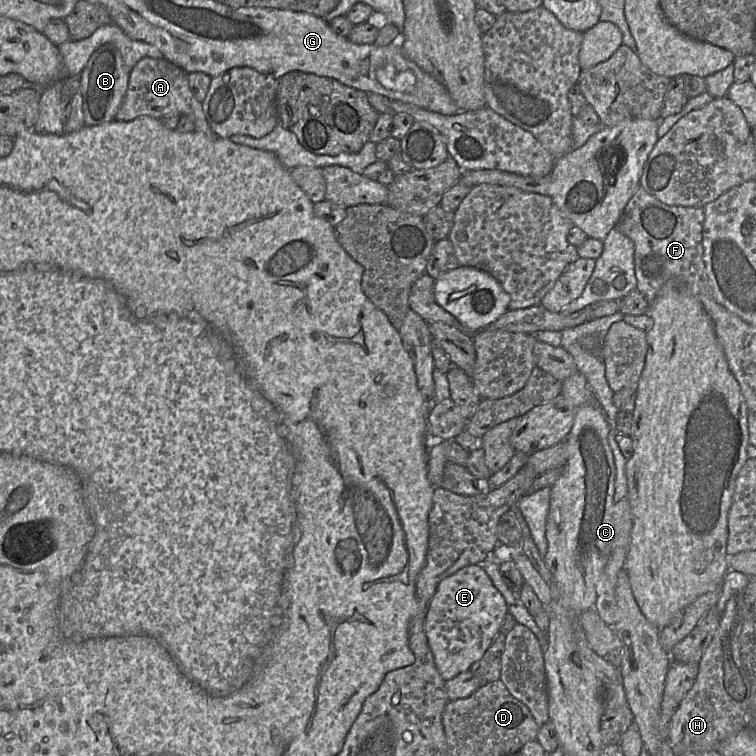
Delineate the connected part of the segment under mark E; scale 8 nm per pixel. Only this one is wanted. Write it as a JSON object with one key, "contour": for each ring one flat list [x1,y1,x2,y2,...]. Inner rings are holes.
{"contour":[[477,564,468,565,444,578,432,596,424,619,424,633,441,677,447,681,470,669,493,643,509,606,486,571]]}

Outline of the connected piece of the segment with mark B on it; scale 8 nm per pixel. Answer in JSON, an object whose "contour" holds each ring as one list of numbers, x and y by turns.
{"contour":[[112,44,100,46,91,55,79,75,86,126,105,124,115,120,128,88,131,70,125,66,119,50]]}

